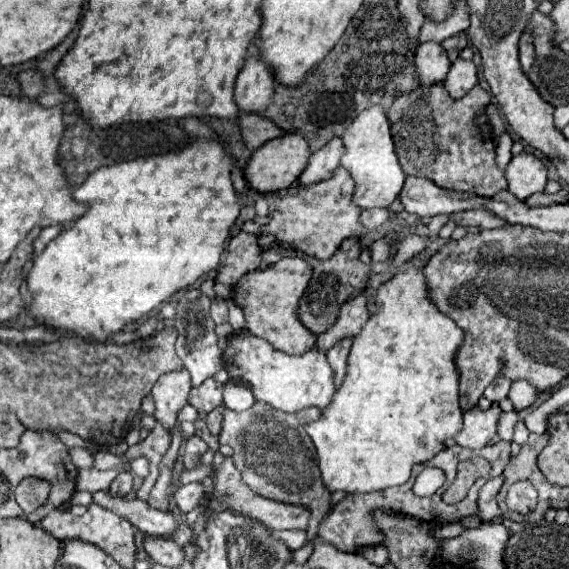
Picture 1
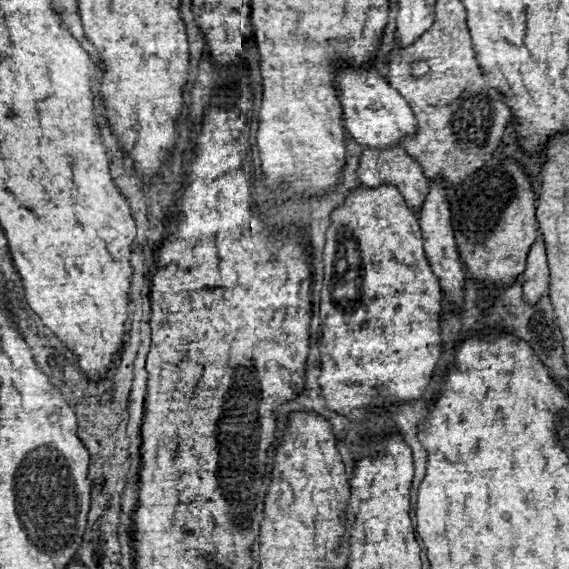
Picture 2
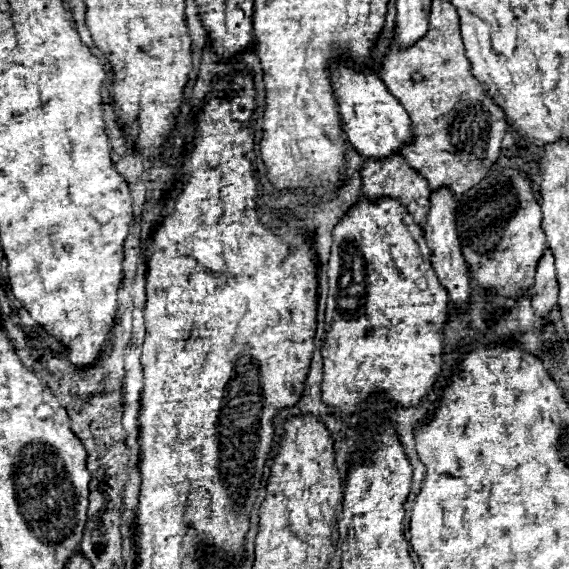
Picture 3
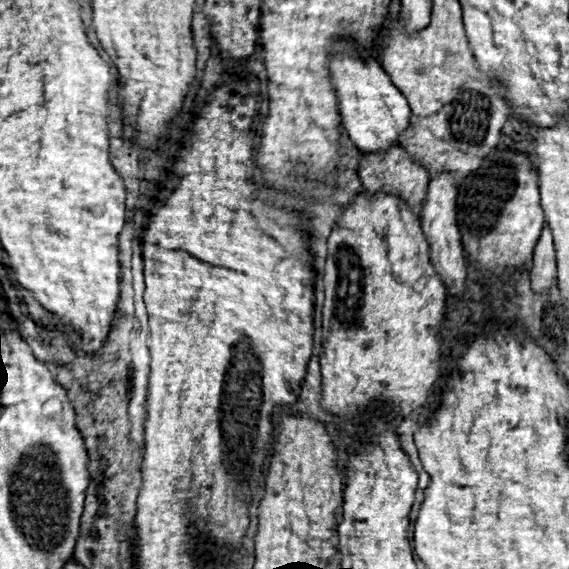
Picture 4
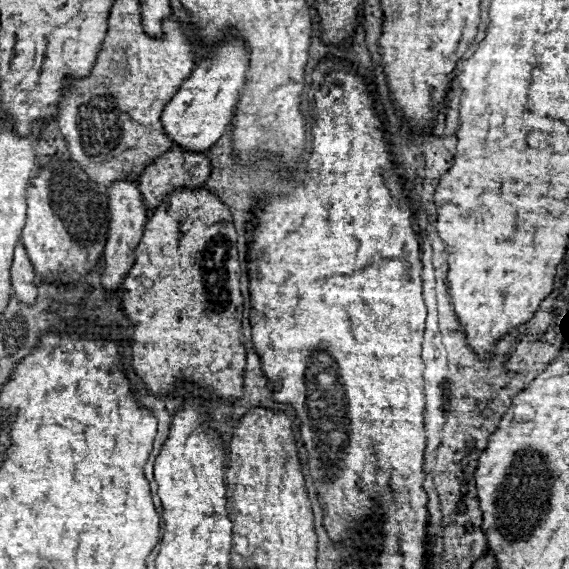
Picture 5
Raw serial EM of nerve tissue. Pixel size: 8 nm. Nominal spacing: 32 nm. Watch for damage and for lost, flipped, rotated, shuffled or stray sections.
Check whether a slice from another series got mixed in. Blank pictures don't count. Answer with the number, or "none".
1

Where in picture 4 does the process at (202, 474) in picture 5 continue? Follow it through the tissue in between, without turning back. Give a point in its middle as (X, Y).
(377, 565)

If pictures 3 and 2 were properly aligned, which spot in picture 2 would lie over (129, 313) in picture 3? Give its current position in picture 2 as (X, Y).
(136, 324)

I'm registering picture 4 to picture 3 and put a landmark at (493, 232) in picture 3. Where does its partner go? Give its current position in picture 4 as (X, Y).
(491, 216)

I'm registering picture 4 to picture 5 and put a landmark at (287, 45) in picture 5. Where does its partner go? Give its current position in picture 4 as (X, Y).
(287, 49)

